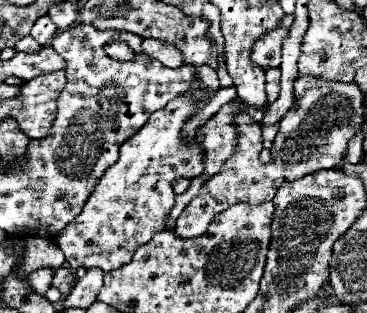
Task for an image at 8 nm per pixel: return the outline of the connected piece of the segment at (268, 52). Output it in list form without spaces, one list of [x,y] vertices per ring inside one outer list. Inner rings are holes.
[[[278,28],[276,32],[264,36],[264,40],[258,40],[256,48],[252,48],[252,60],[256,60],[256,64],[260,64],[260,68],[264,70],[272,66],[280,66],[280,50],[286,36],[288,36],[288,28]]]

